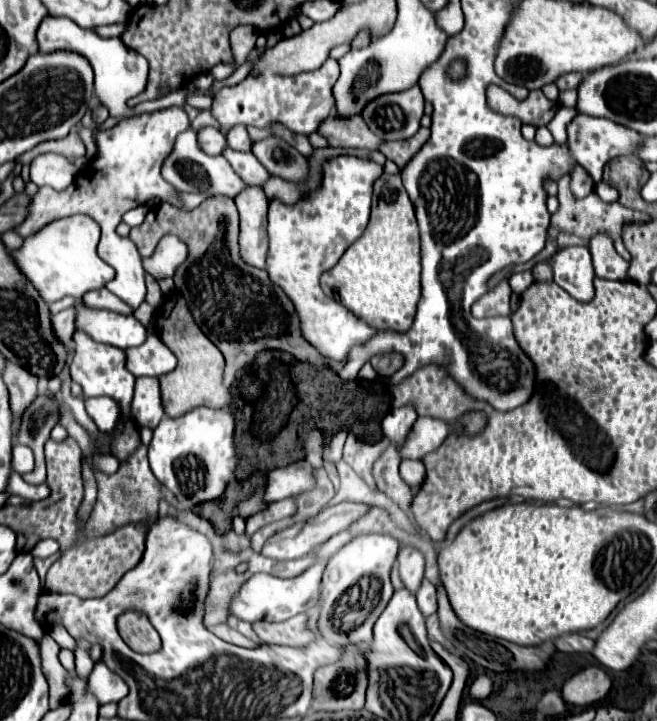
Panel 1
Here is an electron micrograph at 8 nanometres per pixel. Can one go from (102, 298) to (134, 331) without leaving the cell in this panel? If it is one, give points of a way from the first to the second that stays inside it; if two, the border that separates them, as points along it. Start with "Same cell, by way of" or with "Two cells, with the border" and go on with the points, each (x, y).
Two cells, with the border (83, 299), (84, 303), (87, 306), (93, 308), (109, 309), (110, 311), (122, 313), (123, 315), (133, 314)

